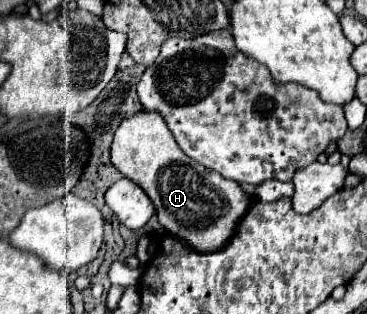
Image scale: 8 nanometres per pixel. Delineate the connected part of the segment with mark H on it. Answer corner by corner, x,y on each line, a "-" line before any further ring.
143,110
121,122
111,146
111,162
123,176
145,190
165,232
183,240
197,252
221,250
233,238
237,224
251,206
251,196
239,182
191,162
191,158
179,150
163,118
155,112

